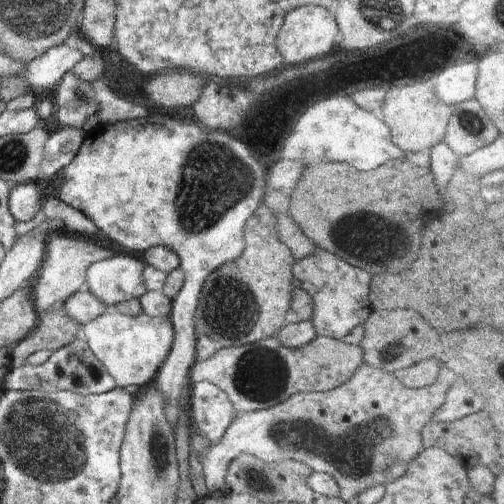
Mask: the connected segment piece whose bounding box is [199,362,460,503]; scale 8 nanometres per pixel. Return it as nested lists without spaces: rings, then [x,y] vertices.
[[[363,362],[344,384],[331,391],[296,393],[273,407],[239,413],[227,428],[225,435],[199,456],[208,496],[222,497],[228,492],[225,483],[227,466],[242,453],[269,463],[290,459],[304,463],[318,473],[327,472],[338,483],[341,490],[339,498],[345,503],[375,484],[386,485],[385,470],[394,461],[404,461],[408,464],[409,460],[423,450],[421,430],[431,422],[433,412],[445,403],[448,389],[457,383],[459,378],[459,375],[441,362],[440,372],[434,384],[426,388],[409,389],[393,373],[384,372]]]

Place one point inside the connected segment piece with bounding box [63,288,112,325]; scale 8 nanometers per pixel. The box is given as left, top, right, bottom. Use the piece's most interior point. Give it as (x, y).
(82, 307)

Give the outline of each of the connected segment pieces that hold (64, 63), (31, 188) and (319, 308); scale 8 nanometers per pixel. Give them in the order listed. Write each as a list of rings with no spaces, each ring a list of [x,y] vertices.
[[[62,43],[31,60],[27,68],[16,76],[30,84],[30,92],[36,88],[52,89],[52,86],[56,86],[83,56],[77,48]]]
[[[35,181],[12,185],[9,192],[9,211],[15,222],[28,222],[42,208],[43,199],[38,194]]]
[[[316,249],[310,256],[293,264],[294,278],[314,301],[311,323],[317,335],[341,339],[358,325],[363,325],[372,311],[368,298],[372,277],[369,272],[353,267],[335,254]]]

